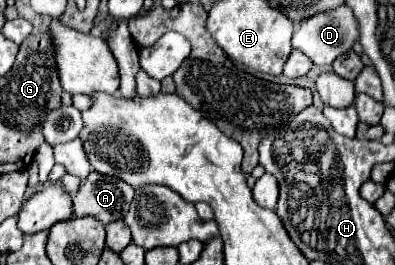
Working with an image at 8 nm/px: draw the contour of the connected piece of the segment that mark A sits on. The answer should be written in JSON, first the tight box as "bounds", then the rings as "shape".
{"bounds":[72,171,134,225],"shape":[[[92,171],[72,197],[76,217],[94,217],[104,225],[124,219],[134,197],[134,189],[116,177]]]}

